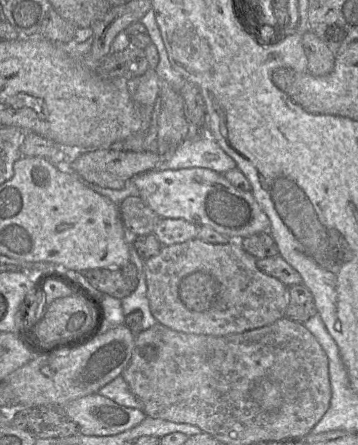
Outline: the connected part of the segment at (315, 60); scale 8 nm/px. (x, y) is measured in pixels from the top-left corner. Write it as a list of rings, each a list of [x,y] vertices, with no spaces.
[[[311,31],[303,35],[302,43],[308,61],[308,71],[314,76],[329,74],[334,68],[336,54]]]

